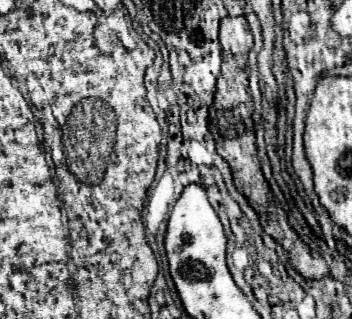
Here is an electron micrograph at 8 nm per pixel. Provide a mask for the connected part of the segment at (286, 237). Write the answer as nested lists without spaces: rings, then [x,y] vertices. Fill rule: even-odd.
[[[228,16],[220,24],[222,72],[220,72],[220,78],[218,78],[218,84],[216,84],[216,94],[214,94],[216,128],[218,128],[218,134],[222,138],[222,148],[220,148],[218,154],[230,164],[238,190],[248,198],[248,204],[258,212],[260,224],[264,226],[264,230],[288,250],[292,266],[304,278],[320,280],[324,276],[330,276],[330,268],[328,268],[326,260],[318,252],[312,252],[300,240],[300,236],[294,232],[294,228],[288,224],[288,216],[286,216],[284,208],[274,200],[270,186],[268,186],[268,182],[262,174],[258,148],[256,148],[256,134],[254,134],[254,124],[252,124],[254,104],[252,104],[252,96],[250,96],[250,90],[248,90],[248,52],[250,52],[250,46],[248,46],[248,40],[246,40],[246,32],[250,32],[250,26],[248,26],[248,20],[244,16],[238,16],[238,18]]]

